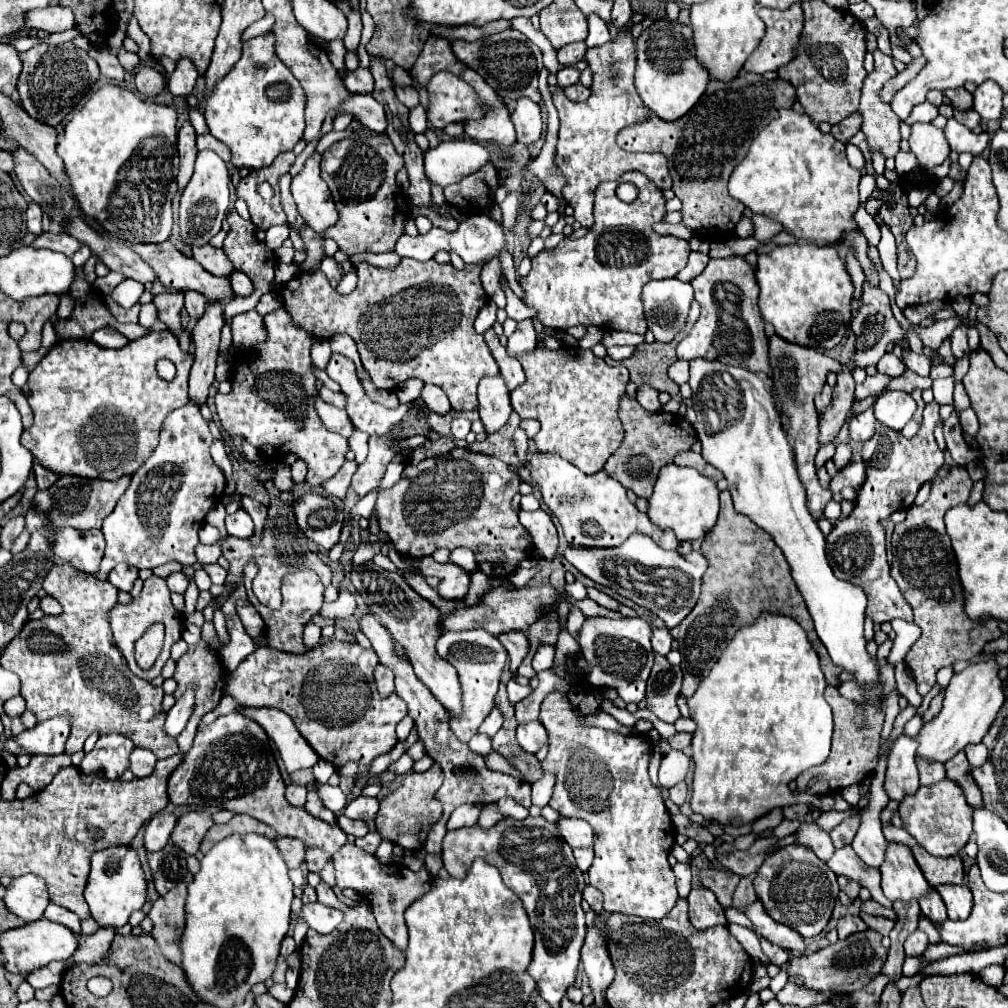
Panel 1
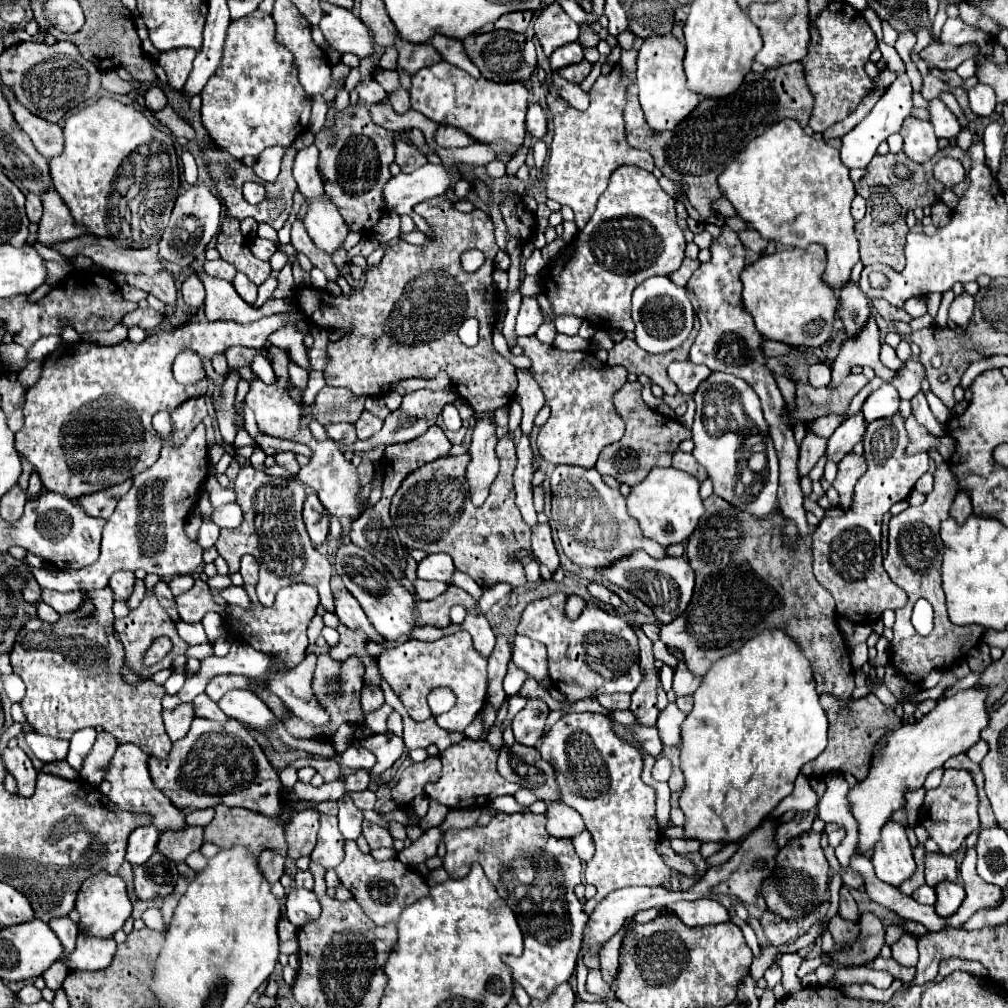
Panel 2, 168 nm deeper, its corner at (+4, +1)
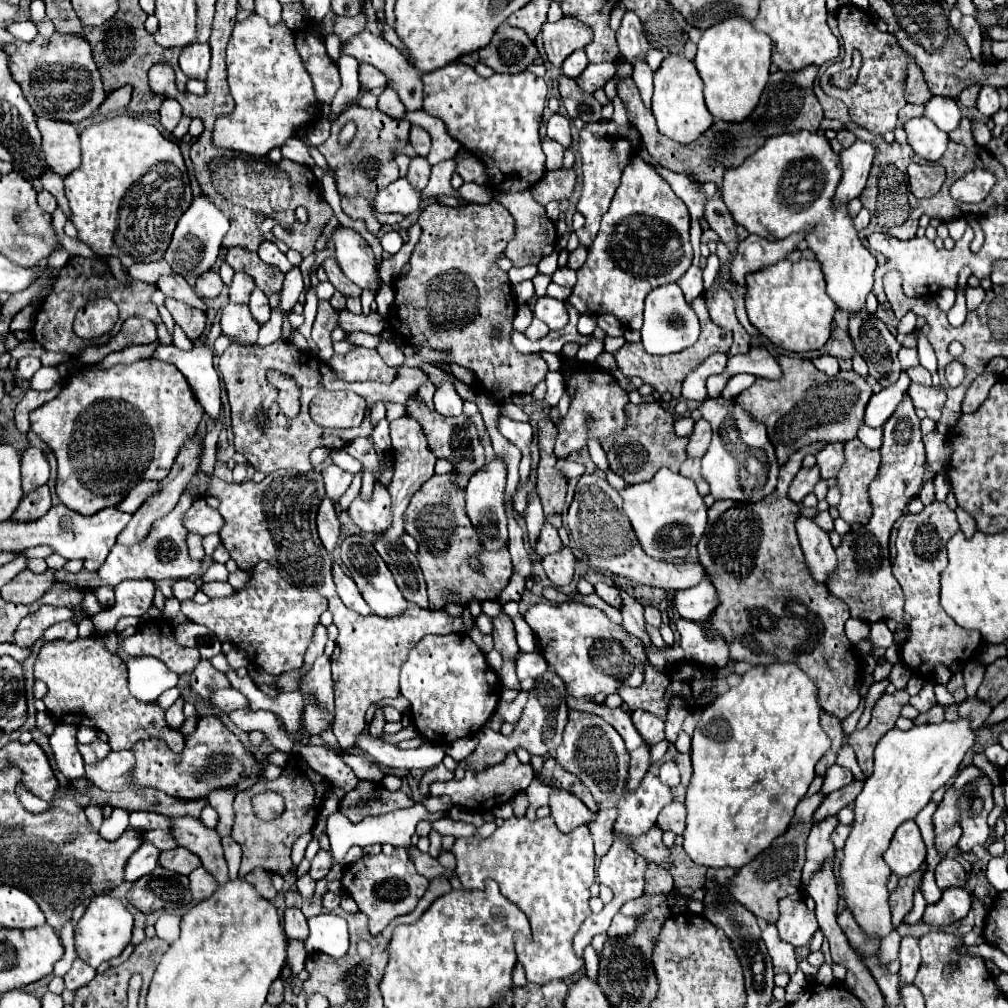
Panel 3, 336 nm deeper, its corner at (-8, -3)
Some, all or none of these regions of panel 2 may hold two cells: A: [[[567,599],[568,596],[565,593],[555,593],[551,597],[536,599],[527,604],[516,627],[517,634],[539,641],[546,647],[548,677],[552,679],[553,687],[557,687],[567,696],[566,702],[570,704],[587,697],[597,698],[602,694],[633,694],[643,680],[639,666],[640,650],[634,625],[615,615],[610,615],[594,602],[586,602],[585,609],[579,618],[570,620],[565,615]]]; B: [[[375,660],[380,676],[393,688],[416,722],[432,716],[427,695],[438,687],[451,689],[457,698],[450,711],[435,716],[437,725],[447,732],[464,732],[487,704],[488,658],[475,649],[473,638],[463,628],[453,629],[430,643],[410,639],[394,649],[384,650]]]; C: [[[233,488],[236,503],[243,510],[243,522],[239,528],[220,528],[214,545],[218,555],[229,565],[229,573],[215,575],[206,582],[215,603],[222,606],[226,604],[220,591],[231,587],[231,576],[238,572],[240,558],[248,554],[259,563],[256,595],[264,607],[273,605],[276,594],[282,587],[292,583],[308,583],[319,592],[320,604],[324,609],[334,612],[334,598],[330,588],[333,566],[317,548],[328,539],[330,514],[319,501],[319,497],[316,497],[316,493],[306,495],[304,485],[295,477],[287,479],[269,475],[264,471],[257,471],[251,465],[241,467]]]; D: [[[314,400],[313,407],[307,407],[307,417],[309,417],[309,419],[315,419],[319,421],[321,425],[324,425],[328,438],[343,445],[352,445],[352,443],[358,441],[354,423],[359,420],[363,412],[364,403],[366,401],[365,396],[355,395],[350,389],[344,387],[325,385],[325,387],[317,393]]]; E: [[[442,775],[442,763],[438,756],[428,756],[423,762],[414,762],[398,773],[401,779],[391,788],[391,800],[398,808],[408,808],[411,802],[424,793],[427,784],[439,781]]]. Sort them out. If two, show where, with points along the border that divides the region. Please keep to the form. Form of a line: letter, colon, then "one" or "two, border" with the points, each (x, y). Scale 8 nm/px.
A: one
B: one
C: two, border (306, 495), (301, 509), (301, 518), (310, 541), (316, 547)
D: two, border (353, 424), (351, 422), (337, 421), (327, 423), (324, 426)
E: one

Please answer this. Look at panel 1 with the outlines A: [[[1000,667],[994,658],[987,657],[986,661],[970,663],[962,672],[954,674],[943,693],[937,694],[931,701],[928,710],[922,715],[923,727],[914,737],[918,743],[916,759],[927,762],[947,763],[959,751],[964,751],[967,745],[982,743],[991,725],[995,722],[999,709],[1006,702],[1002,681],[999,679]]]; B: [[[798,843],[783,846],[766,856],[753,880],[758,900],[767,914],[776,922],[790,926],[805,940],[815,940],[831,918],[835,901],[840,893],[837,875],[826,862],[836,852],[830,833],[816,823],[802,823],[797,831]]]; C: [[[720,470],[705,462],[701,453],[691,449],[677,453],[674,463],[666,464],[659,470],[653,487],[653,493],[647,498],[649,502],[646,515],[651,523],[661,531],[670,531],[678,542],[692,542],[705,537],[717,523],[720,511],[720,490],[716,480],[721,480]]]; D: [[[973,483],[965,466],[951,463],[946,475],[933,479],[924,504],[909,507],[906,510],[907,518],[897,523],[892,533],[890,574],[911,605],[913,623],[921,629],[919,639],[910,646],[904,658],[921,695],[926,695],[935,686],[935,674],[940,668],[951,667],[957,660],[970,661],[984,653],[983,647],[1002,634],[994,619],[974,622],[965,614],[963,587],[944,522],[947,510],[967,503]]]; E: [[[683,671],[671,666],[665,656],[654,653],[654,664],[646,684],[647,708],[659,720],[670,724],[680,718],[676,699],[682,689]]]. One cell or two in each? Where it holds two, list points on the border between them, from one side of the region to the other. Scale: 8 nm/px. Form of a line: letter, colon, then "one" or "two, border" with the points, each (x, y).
A: two, border (943, 692), (940, 709), (929, 721), (924, 723)
B: two, border (797, 843), (806, 844), (825, 862)
C: two, border (673, 463), (693, 467), (715, 481)
D: one
E: one

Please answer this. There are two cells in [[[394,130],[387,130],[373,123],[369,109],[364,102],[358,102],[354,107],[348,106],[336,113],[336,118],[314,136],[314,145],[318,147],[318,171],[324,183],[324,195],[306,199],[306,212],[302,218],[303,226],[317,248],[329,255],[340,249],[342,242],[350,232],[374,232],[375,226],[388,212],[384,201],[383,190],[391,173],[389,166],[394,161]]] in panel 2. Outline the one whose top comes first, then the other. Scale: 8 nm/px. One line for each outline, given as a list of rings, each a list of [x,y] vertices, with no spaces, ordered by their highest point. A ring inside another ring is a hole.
[[[358,102],[354,107],[348,106],[336,113],[333,122],[324,126],[314,136],[314,145],[319,150],[318,171],[324,183],[324,194],[339,209],[350,232],[374,232],[375,226],[378,226],[379,221],[388,212],[383,190],[391,180],[389,166],[394,161],[394,136],[394,130],[387,130],[373,123],[368,106],[364,102]]]
[[[327,195],[306,199],[303,226],[317,248],[329,255],[340,249],[350,230],[341,217],[339,209]]]

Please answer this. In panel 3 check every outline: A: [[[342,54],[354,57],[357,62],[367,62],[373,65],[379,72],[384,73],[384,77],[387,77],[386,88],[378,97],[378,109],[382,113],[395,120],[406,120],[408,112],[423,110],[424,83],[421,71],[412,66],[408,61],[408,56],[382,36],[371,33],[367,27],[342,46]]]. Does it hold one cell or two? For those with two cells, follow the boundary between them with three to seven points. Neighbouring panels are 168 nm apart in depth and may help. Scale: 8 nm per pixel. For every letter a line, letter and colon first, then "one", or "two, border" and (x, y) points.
A: two, border (386, 88), (388, 87), (398, 97), (408, 111)

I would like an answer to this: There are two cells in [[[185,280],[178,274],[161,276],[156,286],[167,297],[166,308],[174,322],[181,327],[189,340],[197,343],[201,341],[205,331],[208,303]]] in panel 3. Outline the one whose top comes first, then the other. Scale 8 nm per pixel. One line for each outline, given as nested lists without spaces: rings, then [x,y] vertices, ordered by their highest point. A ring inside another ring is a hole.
[[[178,274],[161,276],[156,282],[156,286],[164,293],[165,297],[181,301],[194,309],[198,309],[199,312],[206,314],[208,303],[199,297],[199,294],[195,293],[194,288],[185,280],[184,277]]]
[[[166,298],[166,308],[173,316],[174,322],[189,337],[189,340],[196,343],[201,341],[206,327],[206,315],[204,313],[173,298]]]

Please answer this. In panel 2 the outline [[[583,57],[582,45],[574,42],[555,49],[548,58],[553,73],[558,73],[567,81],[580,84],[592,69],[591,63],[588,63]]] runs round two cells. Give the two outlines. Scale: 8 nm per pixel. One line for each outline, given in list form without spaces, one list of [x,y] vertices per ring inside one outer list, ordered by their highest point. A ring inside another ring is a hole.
[[[574,42],[555,49],[548,58],[550,60],[550,67],[554,73],[563,67],[567,67],[567,65],[574,65],[583,61],[583,57],[582,45],[579,42]]]
[[[584,58],[583,61],[575,63],[574,65],[567,65],[556,71],[560,77],[564,77],[567,81],[572,81],[574,83],[580,84],[592,69],[591,63],[588,63]]]

